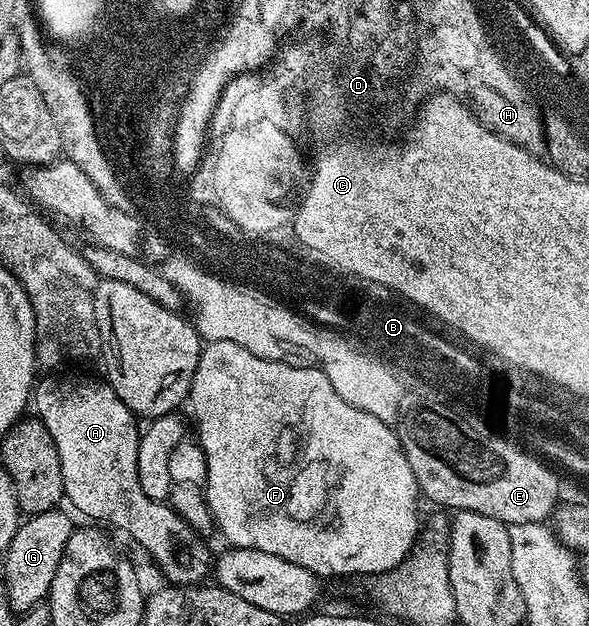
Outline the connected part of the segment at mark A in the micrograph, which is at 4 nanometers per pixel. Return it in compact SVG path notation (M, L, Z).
M42 376L37 379L32 395L32 410L35 410L37 421L44 424L44 428L48 428L48 432L52 436L52 440L56 444L56 452L60 452L60 472L64 476L64 498L67 503L71 502L80 513L83 514L83 519L93 520L98 524L105 524L107 527L115 526L118 530L126 530L126 534L135 542L136 545L142 546L142 550L158 565L160 573L166 577L167 583L175 586L193 586L202 584L207 581L208 575L212 570L212 554L205 546L203 535L198 531L193 530L182 517L174 511L173 506L166 502L157 502L148 496L144 496L144 488L140 488L140 480L138 479L138 469L136 468L136 456L138 455L138 440L140 437L140 422L139 419L126 407L124 400L120 400L120 396L116 396L116 392L110 383L105 380L99 382L57 382L54 376Z

